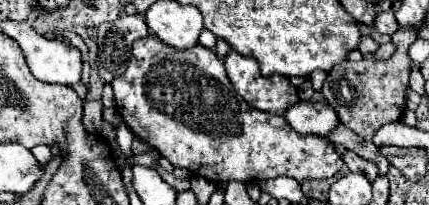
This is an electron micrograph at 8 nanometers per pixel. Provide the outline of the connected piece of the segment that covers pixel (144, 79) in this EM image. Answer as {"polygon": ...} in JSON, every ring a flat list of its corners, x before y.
{"polygon":[[157,37,137,39,127,71,113,79,111,87,115,91,119,115,141,141,155,147,173,167,189,169,193,175,205,177,217,185,231,181,265,181,271,179,271,175,287,175,301,183,305,179,333,177,343,169,341,155,327,137,301,137,301,133,289,129,281,115,261,113,245,103,227,79,223,61,203,45,195,45,193,49,173,49,171,45,157,41]]}

